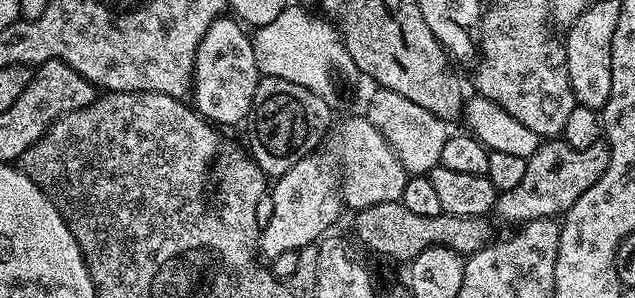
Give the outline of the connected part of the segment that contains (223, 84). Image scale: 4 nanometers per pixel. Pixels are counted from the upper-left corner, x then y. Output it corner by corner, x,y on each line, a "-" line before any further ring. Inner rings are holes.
220,18
213,22
213,26
209,26
193,57
193,107
204,120
215,126
242,125
250,117
253,94
261,79
248,29
238,19
227,19

